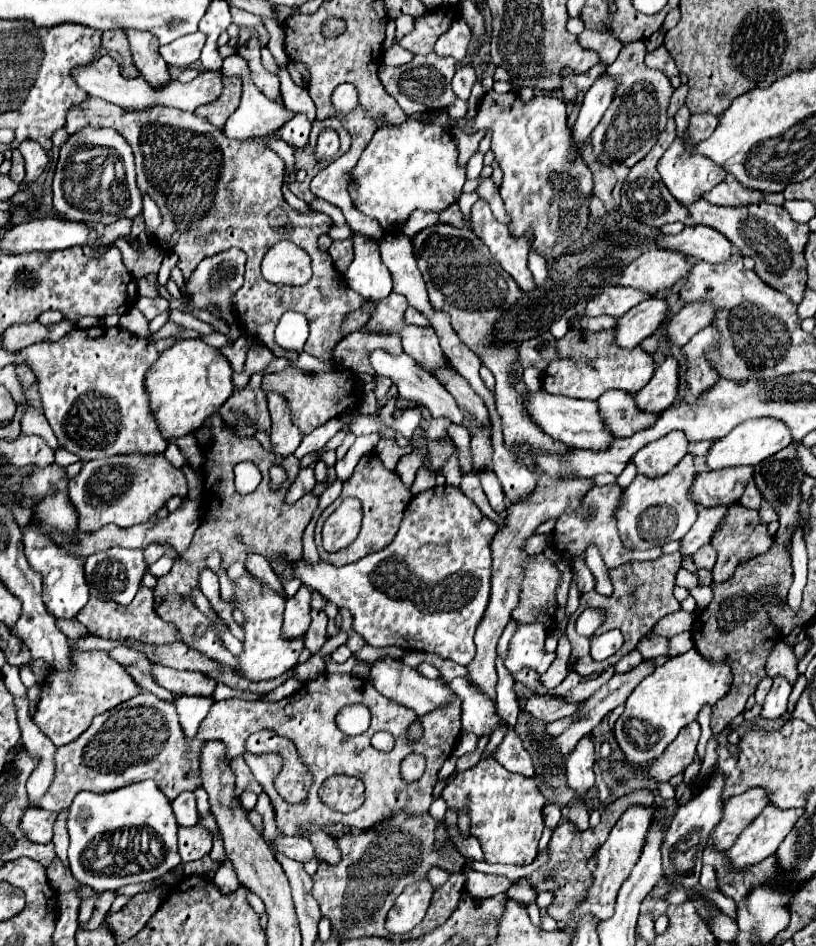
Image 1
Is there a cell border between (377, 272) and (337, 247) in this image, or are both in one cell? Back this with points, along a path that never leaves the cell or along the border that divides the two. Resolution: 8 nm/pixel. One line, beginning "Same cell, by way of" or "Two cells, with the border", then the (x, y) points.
Two cells, with the border (343, 275), (349, 270), (350, 264), (352, 264), (355, 258), (354, 247), (353, 245), (351, 245), (351, 239)

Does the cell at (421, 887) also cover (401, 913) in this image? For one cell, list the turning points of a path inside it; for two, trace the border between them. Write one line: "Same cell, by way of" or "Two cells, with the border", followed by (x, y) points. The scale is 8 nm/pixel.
Same cell, by way of (423, 895)

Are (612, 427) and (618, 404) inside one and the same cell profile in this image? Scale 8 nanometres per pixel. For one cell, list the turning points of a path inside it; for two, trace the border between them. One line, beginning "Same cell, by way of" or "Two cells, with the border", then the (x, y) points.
Same cell, by way of (611, 413)

